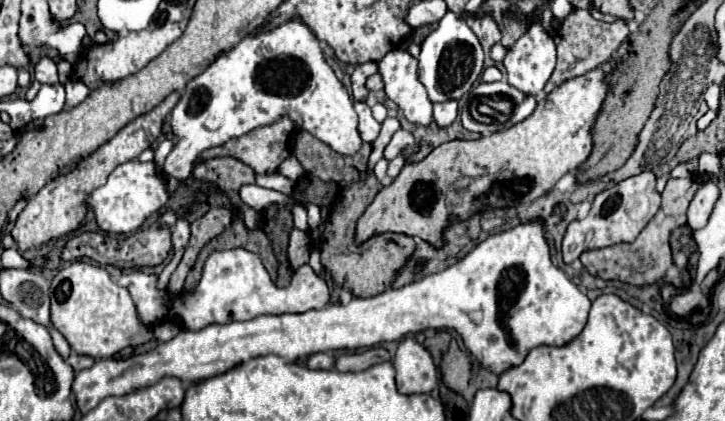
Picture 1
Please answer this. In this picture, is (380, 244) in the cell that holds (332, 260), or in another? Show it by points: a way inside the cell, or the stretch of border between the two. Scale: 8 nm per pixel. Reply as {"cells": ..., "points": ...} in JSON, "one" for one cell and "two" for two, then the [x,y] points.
{"cells":"one","points":[[354,267]]}

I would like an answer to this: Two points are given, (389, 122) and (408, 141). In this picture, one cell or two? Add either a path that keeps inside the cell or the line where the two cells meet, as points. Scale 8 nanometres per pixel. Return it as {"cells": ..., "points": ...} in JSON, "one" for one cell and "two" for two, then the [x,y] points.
{"cells":"two","points":[[383,158],[384,150],[389,144],[391,137],[396,131],[402,128]]}

